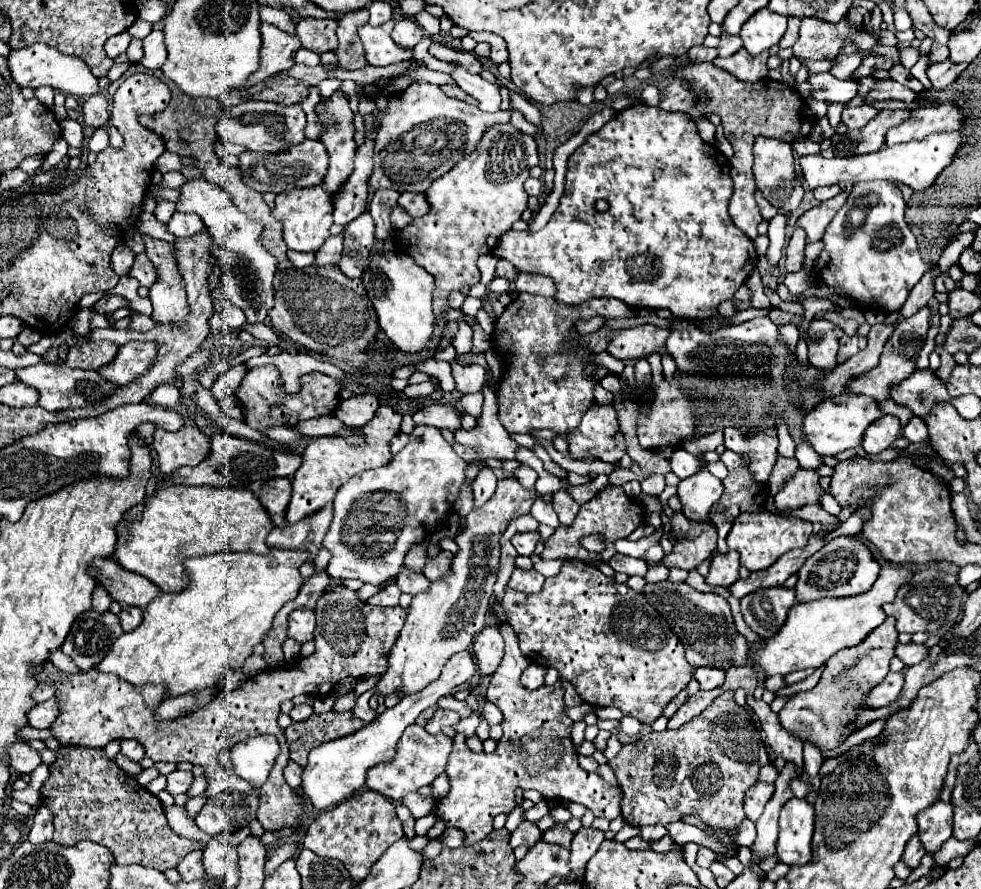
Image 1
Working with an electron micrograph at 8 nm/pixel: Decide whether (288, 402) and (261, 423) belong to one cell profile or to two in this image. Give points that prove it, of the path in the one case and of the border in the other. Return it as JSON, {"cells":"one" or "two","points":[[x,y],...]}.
{"cells":"one","points":[[284,420]]}

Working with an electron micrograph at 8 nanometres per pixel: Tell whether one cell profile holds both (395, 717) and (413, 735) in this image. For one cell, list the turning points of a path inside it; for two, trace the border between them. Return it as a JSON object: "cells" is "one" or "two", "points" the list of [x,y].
{"cells":"two","points":[[365,784],[367,771],[379,763],[390,761],[394,757],[396,744],[399,742],[403,731],[409,725],[415,724]]}

